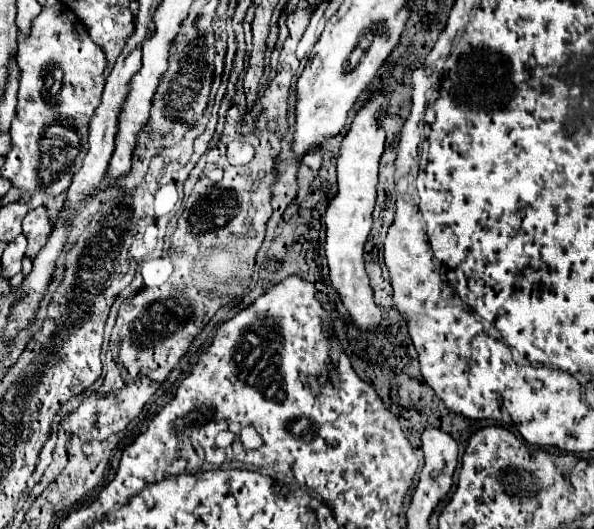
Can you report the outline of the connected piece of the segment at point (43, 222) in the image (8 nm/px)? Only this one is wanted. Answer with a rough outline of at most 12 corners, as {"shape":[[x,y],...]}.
{"shape":[[45,205],[23,219],[29,241],[27,257],[37,257],[51,233],[51,217]]}

